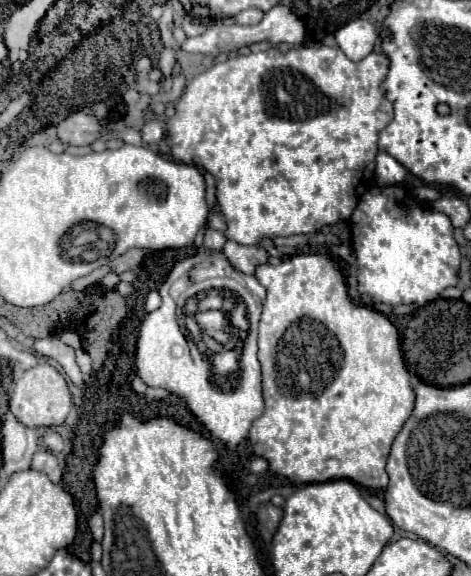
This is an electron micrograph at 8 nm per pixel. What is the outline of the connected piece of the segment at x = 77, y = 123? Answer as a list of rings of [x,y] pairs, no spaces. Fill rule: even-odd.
[[[76,112],[72,116],[68,116],[64,122],[58,124],[58,138],[64,144],[72,144],[72,146],[88,146],[94,140],[100,138],[104,126],[100,120],[96,120],[90,114],[84,112]]]

